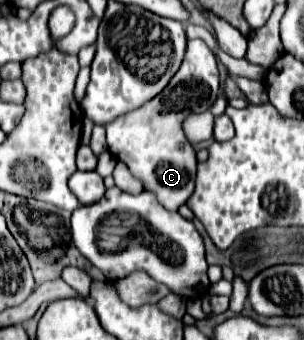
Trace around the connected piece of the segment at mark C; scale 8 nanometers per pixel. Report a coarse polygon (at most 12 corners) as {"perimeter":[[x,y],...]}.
{"perimeter":[[188,41],[168,87],[106,125],[108,151],[176,211],[194,193],[182,123],[220,95]]}

